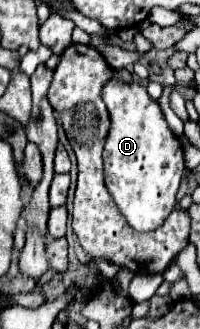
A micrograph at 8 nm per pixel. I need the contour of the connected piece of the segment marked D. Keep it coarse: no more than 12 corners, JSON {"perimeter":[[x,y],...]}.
{"perimeter":[[110,78],[106,188],[156,230],[184,174],[180,138],[136,80]]}

